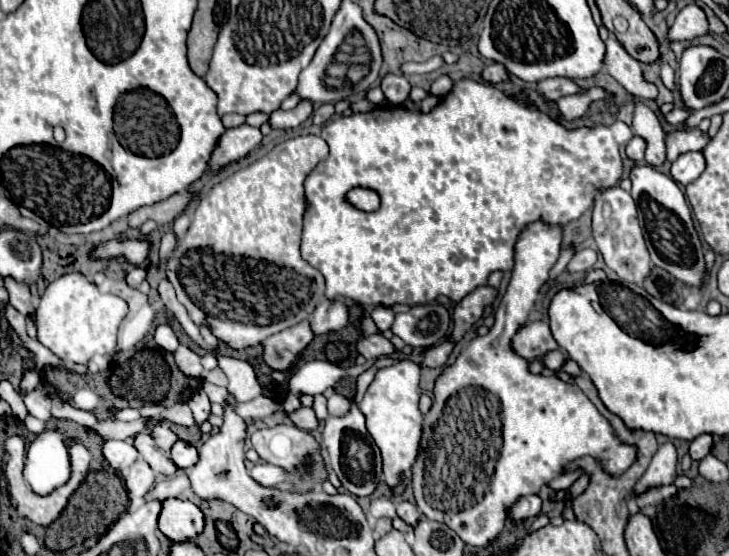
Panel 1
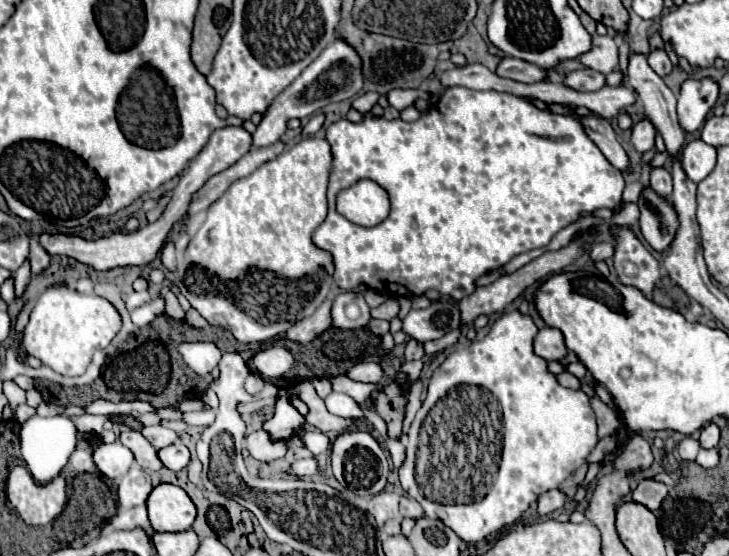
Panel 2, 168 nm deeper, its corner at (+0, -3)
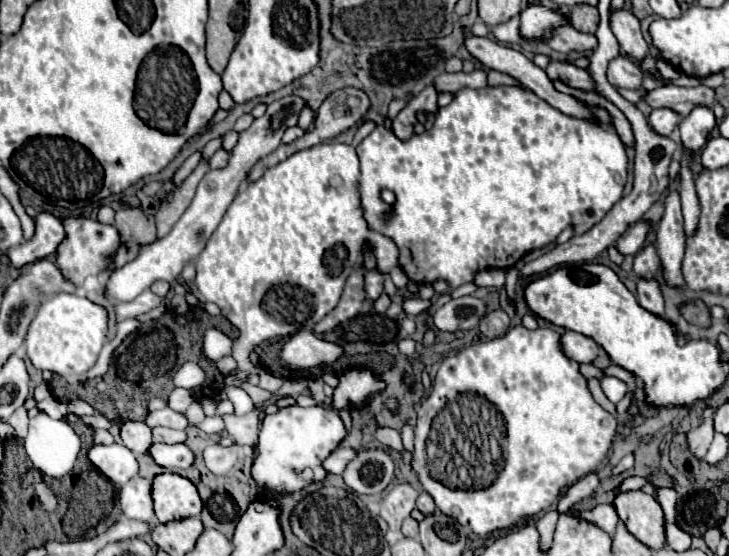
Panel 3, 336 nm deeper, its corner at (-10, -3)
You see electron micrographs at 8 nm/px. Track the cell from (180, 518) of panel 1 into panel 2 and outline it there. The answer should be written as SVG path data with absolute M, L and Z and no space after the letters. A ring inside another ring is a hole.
M160 484L148 498L148 516L156 532L184 532L196 520L196 506L182 488Z

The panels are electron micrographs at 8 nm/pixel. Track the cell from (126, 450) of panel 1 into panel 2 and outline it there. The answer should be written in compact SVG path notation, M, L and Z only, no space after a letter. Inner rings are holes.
M120 442L114 444L100 444L94 450L94 462L98 466L98 470L106 476L106 478L120 478L128 472L128 468L134 462L132 452L122 446Z

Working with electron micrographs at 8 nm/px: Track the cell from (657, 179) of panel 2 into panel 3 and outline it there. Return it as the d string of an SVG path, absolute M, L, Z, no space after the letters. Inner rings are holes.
M674 190L666 198L666 212L656 228L656 248L660 254L662 264L662 276L668 286L682 288L684 276L682 276L682 258L684 258L684 222L682 222L682 210L680 210L680 194Z

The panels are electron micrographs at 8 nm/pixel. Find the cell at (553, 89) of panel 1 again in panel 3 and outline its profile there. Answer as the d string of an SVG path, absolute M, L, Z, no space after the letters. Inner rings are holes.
M622 56L610 60L608 82L612 86L626 88L626 90L640 90L642 88L642 80L644 80L644 74L634 62L630 62L630 60L622 58Z

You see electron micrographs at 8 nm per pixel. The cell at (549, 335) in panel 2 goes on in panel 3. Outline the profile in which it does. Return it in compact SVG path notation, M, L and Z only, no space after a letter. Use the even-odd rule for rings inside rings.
M566 332L562 336L562 348L570 358L574 358L580 364L594 362L598 352L602 350L602 348L598 348L598 344L594 344L594 340L590 340L588 336L582 336L578 332Z

